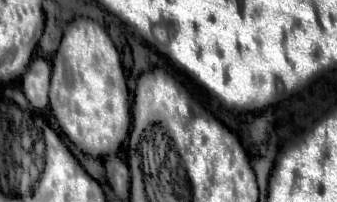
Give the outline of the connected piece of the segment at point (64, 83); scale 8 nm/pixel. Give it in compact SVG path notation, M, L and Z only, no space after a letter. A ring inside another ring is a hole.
M75 18L63 32L63 40L53 58L53 74L49 88L49 106L61 128L61 132L69 138L69 142L81 150L83 154L105 160L109 156L117 156L131 126L131 110L129 110L129 90L123 76L123 66L119 54L109 38L109 34L89 18Z

